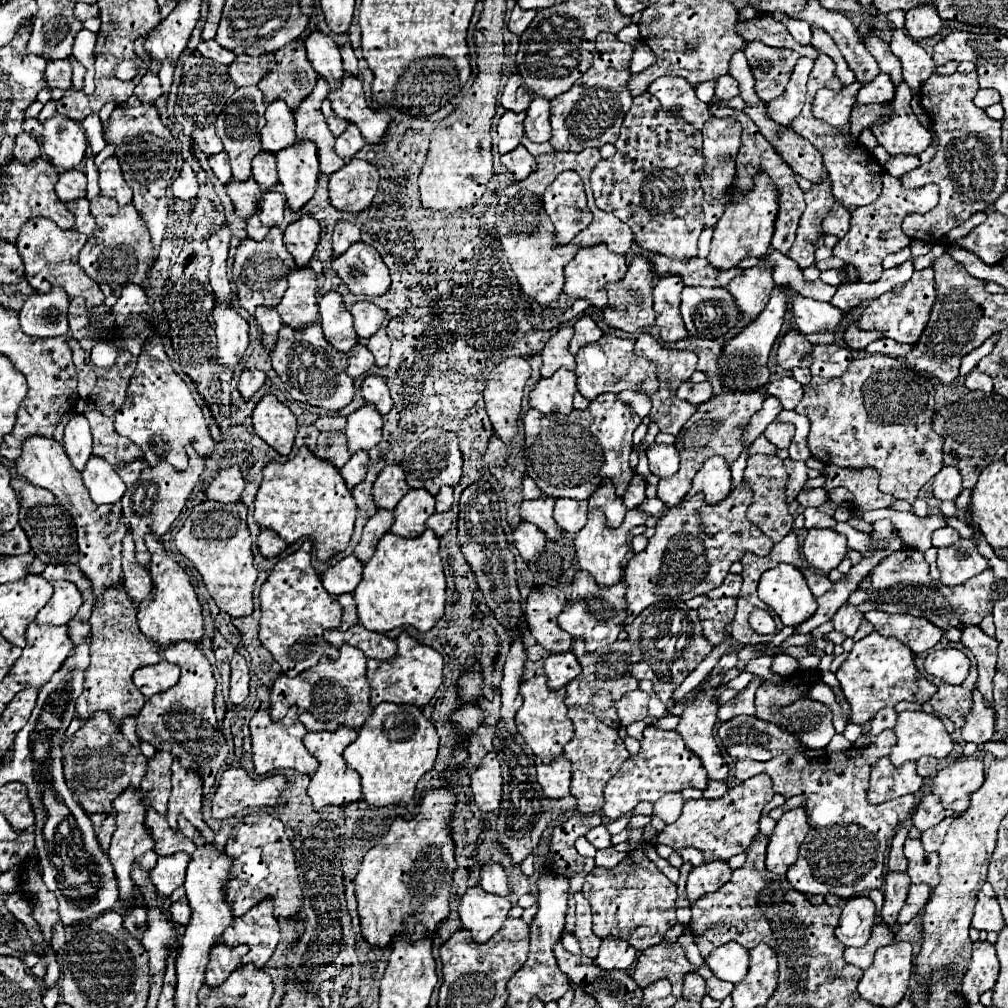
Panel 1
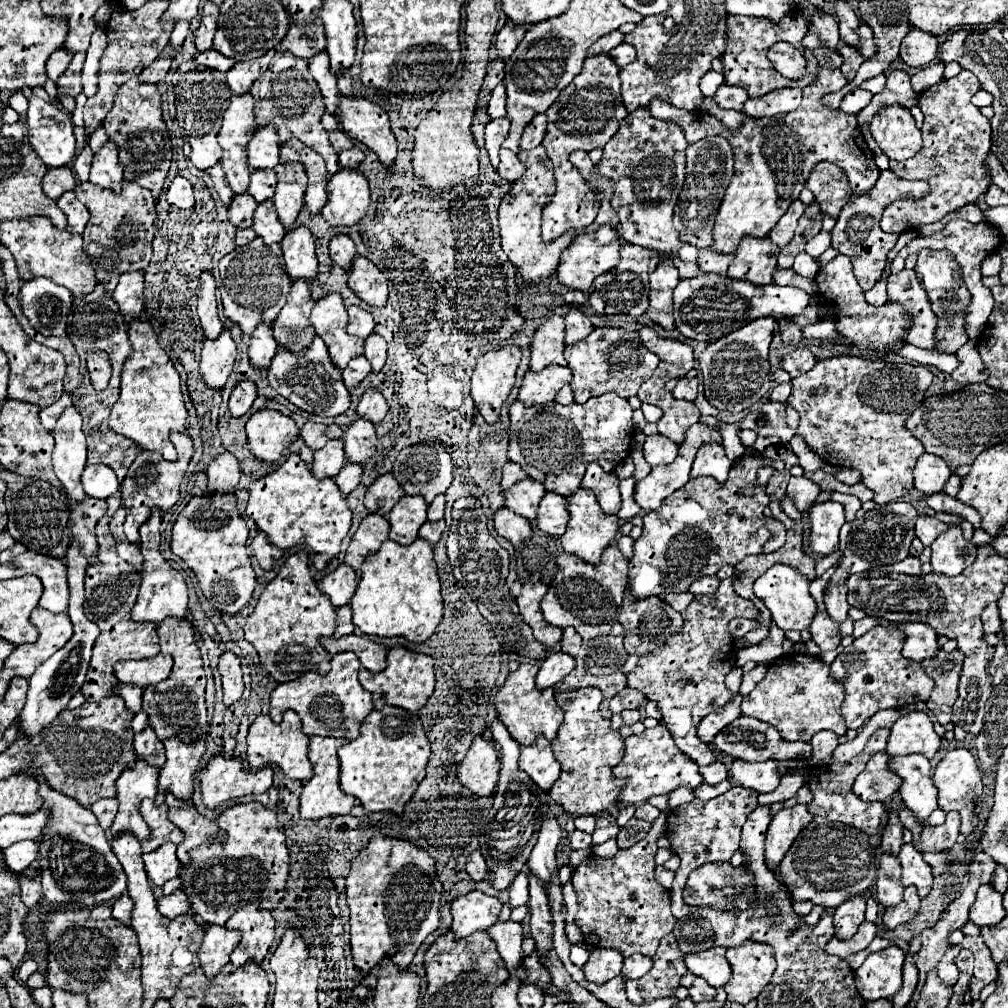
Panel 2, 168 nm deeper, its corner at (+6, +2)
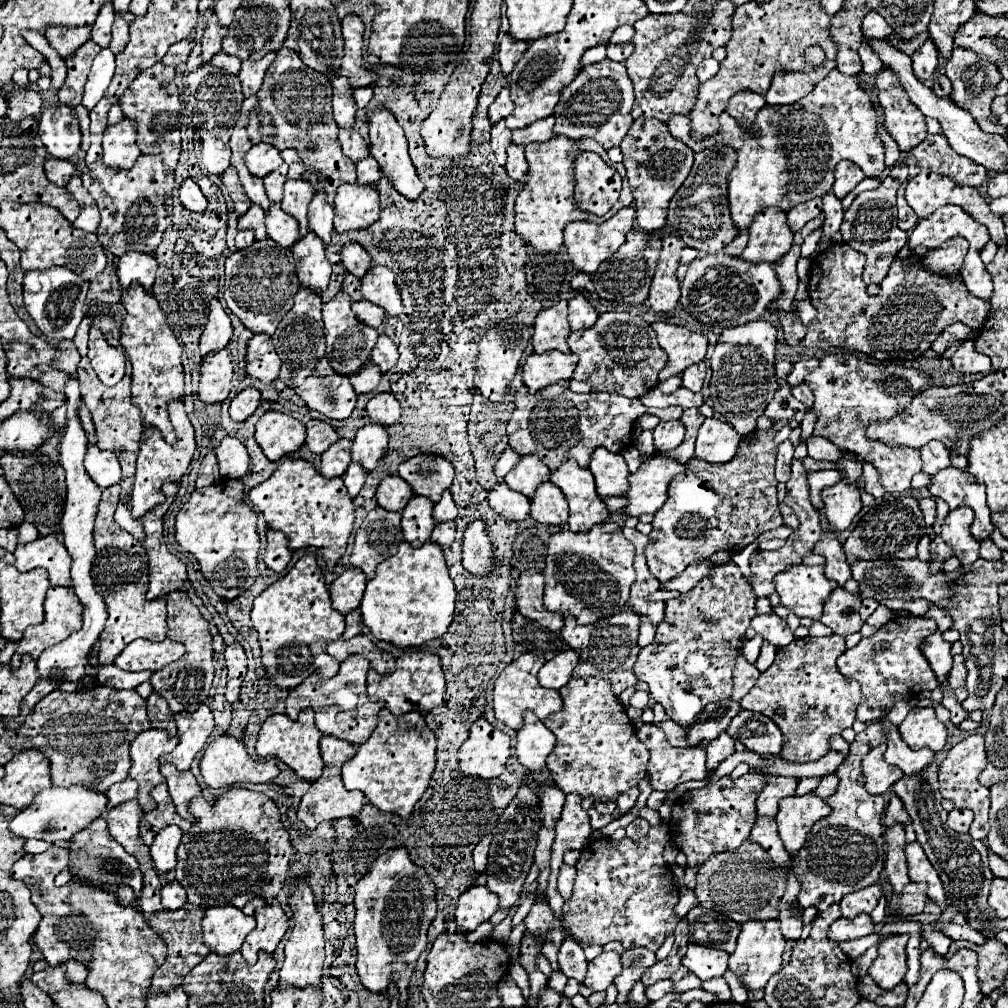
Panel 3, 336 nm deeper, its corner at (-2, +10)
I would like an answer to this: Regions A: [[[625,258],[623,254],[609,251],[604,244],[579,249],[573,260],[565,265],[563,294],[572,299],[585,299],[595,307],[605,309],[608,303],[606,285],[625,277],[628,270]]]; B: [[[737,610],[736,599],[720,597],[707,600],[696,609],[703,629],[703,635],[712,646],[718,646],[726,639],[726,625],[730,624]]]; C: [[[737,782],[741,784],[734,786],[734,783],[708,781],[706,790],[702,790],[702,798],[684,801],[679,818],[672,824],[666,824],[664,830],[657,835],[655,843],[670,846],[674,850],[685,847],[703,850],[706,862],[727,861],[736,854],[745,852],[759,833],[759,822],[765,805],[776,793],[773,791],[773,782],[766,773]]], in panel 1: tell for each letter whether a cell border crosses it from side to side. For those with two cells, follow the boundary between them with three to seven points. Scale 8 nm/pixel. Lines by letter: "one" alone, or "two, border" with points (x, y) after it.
A: one
B: one
C: two, border (731, 784), (725, 793), (717, 799), (702, 797)

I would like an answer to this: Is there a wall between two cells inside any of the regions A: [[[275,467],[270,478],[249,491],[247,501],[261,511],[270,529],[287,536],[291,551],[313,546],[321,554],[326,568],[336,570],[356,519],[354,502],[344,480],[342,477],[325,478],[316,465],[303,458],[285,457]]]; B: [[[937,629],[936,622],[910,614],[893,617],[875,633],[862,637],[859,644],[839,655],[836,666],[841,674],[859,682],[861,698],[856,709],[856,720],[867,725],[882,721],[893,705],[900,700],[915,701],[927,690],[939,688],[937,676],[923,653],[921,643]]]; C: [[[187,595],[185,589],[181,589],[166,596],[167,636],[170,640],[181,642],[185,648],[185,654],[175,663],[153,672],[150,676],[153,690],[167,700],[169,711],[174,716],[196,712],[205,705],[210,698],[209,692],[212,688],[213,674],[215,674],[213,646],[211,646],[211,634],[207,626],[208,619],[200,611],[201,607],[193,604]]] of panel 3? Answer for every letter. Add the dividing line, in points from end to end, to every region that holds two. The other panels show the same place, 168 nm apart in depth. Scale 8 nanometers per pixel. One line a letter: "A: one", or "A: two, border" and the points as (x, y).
A: one
B: one
C: one

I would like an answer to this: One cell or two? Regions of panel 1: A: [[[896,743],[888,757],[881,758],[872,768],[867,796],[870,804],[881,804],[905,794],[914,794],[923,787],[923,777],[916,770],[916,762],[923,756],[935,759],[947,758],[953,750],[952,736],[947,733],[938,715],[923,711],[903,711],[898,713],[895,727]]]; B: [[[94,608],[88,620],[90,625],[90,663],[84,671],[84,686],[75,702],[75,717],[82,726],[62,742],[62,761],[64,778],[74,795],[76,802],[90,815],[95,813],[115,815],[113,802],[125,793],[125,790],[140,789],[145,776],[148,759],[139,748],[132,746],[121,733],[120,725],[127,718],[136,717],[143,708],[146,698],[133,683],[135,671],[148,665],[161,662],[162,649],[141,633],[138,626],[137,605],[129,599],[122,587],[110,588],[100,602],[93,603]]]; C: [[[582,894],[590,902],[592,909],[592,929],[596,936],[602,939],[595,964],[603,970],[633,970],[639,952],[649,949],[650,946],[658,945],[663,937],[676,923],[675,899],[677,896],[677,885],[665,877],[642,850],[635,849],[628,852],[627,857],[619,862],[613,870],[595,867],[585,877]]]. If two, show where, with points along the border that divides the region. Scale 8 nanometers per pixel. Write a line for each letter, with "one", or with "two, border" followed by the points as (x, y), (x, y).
A: two, border (888, 756), (888, 759), (894, 765), (898, 766), (907, 761), (915, 763)
B: two, border (82, 723), (95, 711), (104, 710), (118, 726)
C: two, border (602, 939), (608, 936), (624, 939), (639, 951)

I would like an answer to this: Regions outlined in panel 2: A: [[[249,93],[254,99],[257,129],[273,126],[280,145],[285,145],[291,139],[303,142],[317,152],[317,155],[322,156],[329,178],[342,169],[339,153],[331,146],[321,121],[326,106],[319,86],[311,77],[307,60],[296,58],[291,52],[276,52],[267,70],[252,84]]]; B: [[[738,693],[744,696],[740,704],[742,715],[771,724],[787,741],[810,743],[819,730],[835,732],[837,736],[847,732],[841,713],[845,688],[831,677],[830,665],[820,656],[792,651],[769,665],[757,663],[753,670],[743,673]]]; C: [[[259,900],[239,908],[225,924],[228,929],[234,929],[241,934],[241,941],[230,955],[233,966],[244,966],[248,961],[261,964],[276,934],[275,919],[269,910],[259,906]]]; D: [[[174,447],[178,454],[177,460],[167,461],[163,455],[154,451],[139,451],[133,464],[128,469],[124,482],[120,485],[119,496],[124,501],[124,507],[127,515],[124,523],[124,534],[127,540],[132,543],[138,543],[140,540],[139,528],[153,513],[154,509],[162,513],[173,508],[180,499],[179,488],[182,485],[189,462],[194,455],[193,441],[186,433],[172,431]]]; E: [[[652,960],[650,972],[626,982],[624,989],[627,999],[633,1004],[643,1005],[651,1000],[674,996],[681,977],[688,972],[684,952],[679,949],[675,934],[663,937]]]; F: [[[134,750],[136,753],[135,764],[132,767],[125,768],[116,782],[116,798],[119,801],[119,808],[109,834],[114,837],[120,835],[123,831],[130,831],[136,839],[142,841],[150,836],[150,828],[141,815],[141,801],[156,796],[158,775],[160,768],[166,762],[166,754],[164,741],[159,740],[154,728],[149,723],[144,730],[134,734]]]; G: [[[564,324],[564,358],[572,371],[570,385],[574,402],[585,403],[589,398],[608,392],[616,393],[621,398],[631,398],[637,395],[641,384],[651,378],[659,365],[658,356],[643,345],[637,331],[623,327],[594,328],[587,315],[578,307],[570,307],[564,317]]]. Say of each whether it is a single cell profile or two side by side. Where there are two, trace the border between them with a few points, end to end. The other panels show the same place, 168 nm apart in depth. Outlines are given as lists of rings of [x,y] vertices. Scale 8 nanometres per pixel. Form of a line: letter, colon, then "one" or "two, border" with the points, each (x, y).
A: one
B: two, border (768, 665), (763, 677), (744, 696)
C: one
D: one
E: one
F: two, border (136, 757), (141, 757), (159, 769)
G: two, border (594, 328), (588, 335), (577, 342), (566, 345)

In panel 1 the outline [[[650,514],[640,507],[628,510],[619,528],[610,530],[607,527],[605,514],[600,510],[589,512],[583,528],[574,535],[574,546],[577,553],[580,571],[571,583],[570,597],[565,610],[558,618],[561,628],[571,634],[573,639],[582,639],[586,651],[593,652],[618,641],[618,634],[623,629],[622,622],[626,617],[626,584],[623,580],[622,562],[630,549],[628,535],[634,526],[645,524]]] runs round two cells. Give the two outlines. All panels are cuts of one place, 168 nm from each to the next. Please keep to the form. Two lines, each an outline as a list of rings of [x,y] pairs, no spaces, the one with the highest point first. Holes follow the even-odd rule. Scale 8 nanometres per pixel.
[[[640,507],[628,510],[621,526],[615,530],[610,530],[607,527],[605,514],[602,514],[600,510],[590,511],[586,524],[574,535],[574,546],[580,571],[585,571],[593,576],[601,588],[609,588],[622,581],[624,577],[622,562],[626,561],[625,557],[630,549],[627,534],[634,526],[645,524],[649,516],[650,514],[642,511]]]
[[[585,571],[577,572],[571,583],[570,597],[565,610],[558,618],[561,628],[571,634],[573,639],[582,639],[586,651],[593,652],[618,641],[618,634],[623,629],[622,622],[626,617],[626,584],[619,581],[615,586],[601,588],[593,576]]]

